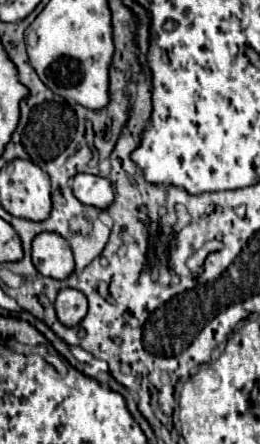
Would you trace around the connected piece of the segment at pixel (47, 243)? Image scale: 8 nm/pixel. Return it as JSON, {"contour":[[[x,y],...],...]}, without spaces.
{"contour":[[[39,233],[33,239],[33,263],[41,275],[51,279],[67,279],[75,271],[71,247],[57,233]]]}

